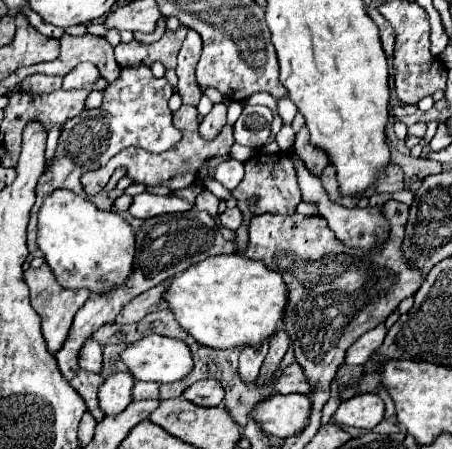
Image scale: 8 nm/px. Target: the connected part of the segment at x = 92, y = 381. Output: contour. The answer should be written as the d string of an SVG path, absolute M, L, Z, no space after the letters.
M79 369L77 375L69 381L69 385L83 397L85 405L87 405L87 411L97 419L101 421L105 415L99 411L97 407L97 387L101 385L101 375L99 373L89 373L89 371L83 371Z

